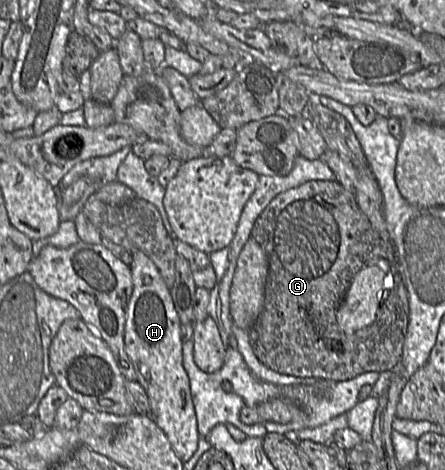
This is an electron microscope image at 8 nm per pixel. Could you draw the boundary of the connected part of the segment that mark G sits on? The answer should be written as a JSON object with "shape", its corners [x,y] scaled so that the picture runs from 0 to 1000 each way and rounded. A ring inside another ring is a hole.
{"shape":[[[703,383],[685,387],[670,398],[649,402],[625,413],[589,449],[575,466],[566,491],[569,506],[596,536],[604,557],[604,581],[593,615],[593,649],[573,687],[560,700],[560,732],[578,764],[604,785],[647,800],[710,804],[728,811],[778,811],[802,802],[820,791],[843,789],[849,794],[883,787],[897,772],[908,738],[910,717],[919,687],[919,636],[908,598],[897,579],[897,553],[888,523],[879,515],[861,515],[838,491],[825,460],[804,440],[798,411],[778,406],[764,389],[753,385]],[[829,547],[861,547],[879,568],[883,611],[870,619],[854,647],[845,681],[829,694],[807,700],[796,709],[775,709],[757,685],[757,660],[769,647],[778,623],[802,581],[820,566]]]}

